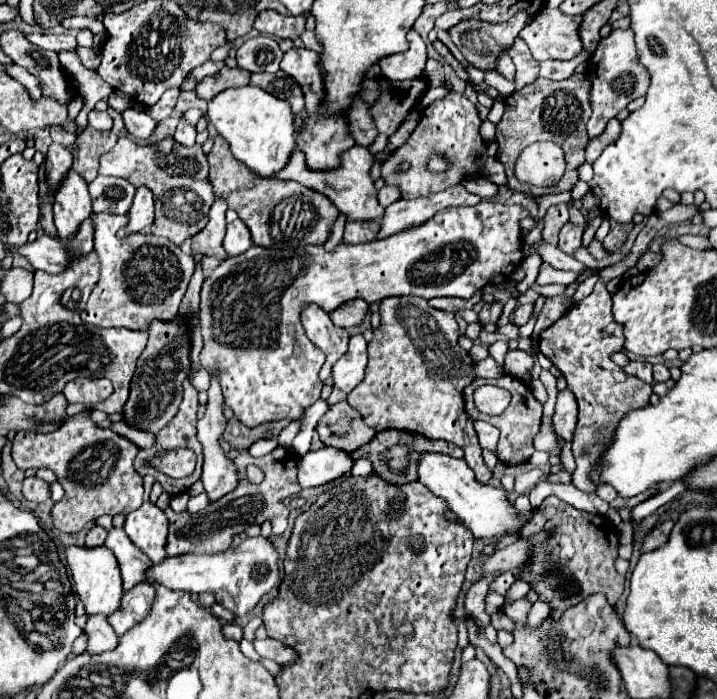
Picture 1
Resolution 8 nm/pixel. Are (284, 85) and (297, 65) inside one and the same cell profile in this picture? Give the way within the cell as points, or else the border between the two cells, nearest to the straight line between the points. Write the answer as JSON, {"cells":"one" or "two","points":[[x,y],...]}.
{"cells":"two","points":[[281,69],[284,72],[286,72],[288,76],[291,76],[300,85],[300,88],[302,89],[302,92],[305,96],[304,112]]}

